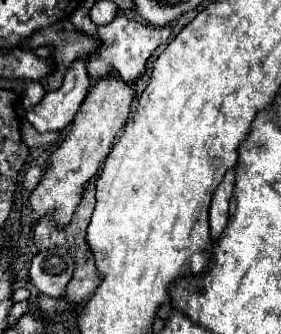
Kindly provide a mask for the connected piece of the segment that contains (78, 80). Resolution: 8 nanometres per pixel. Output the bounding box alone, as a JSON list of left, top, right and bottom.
[27,60,91,132]

